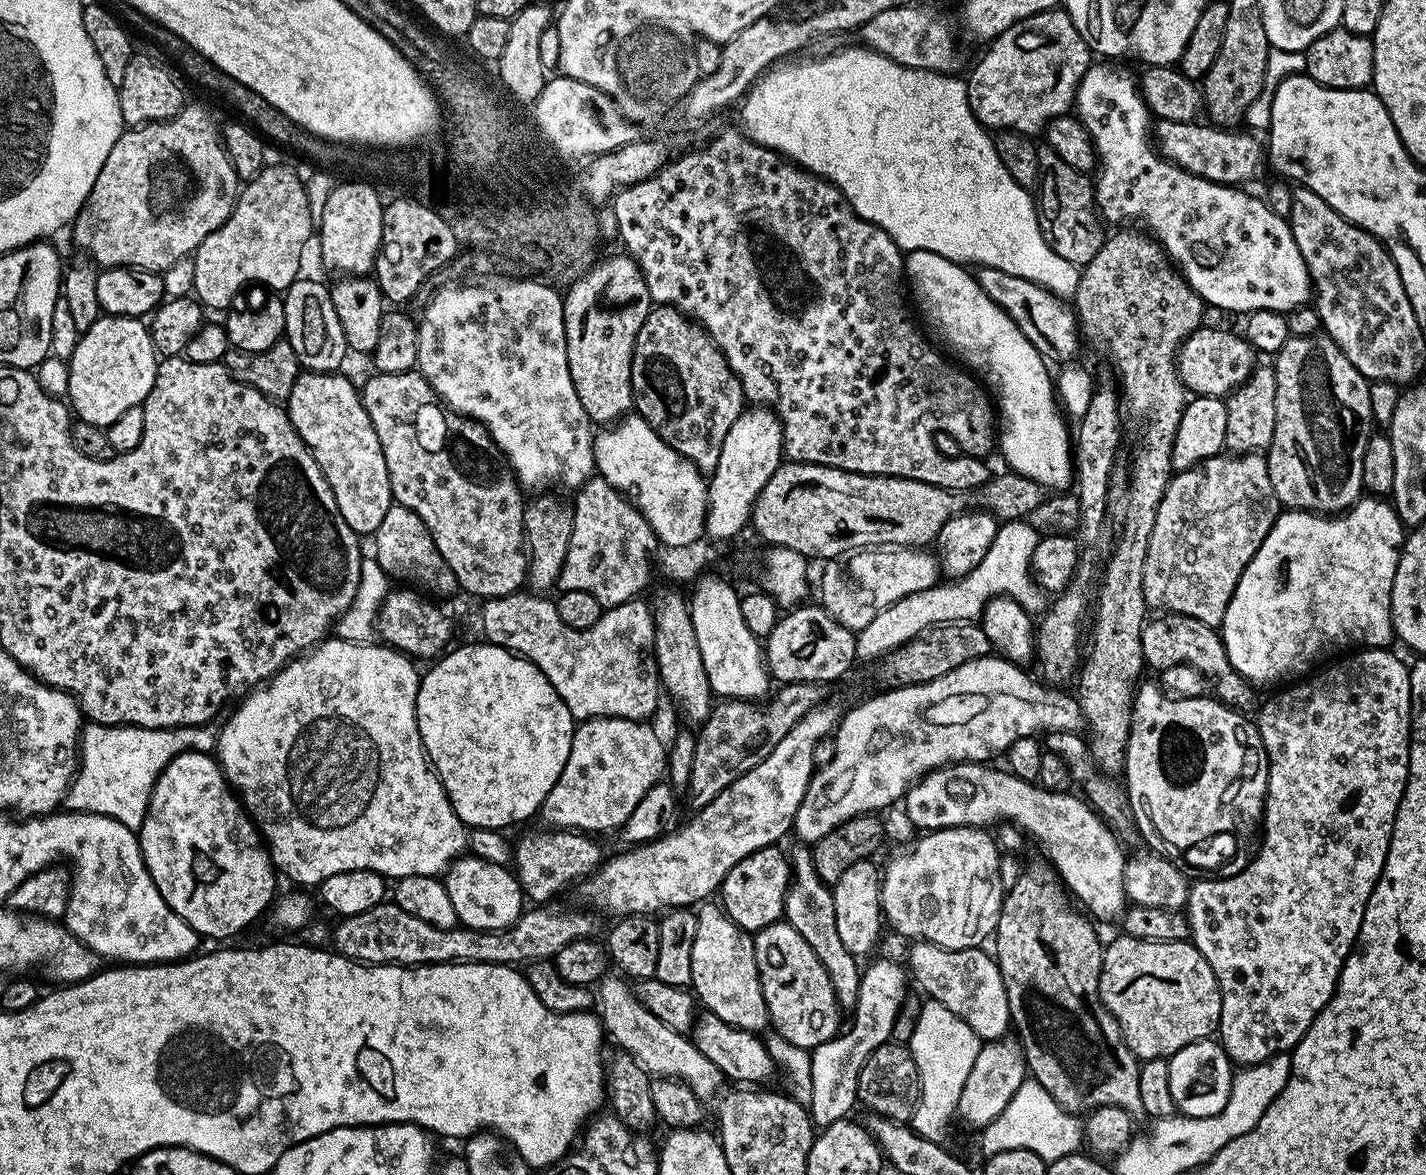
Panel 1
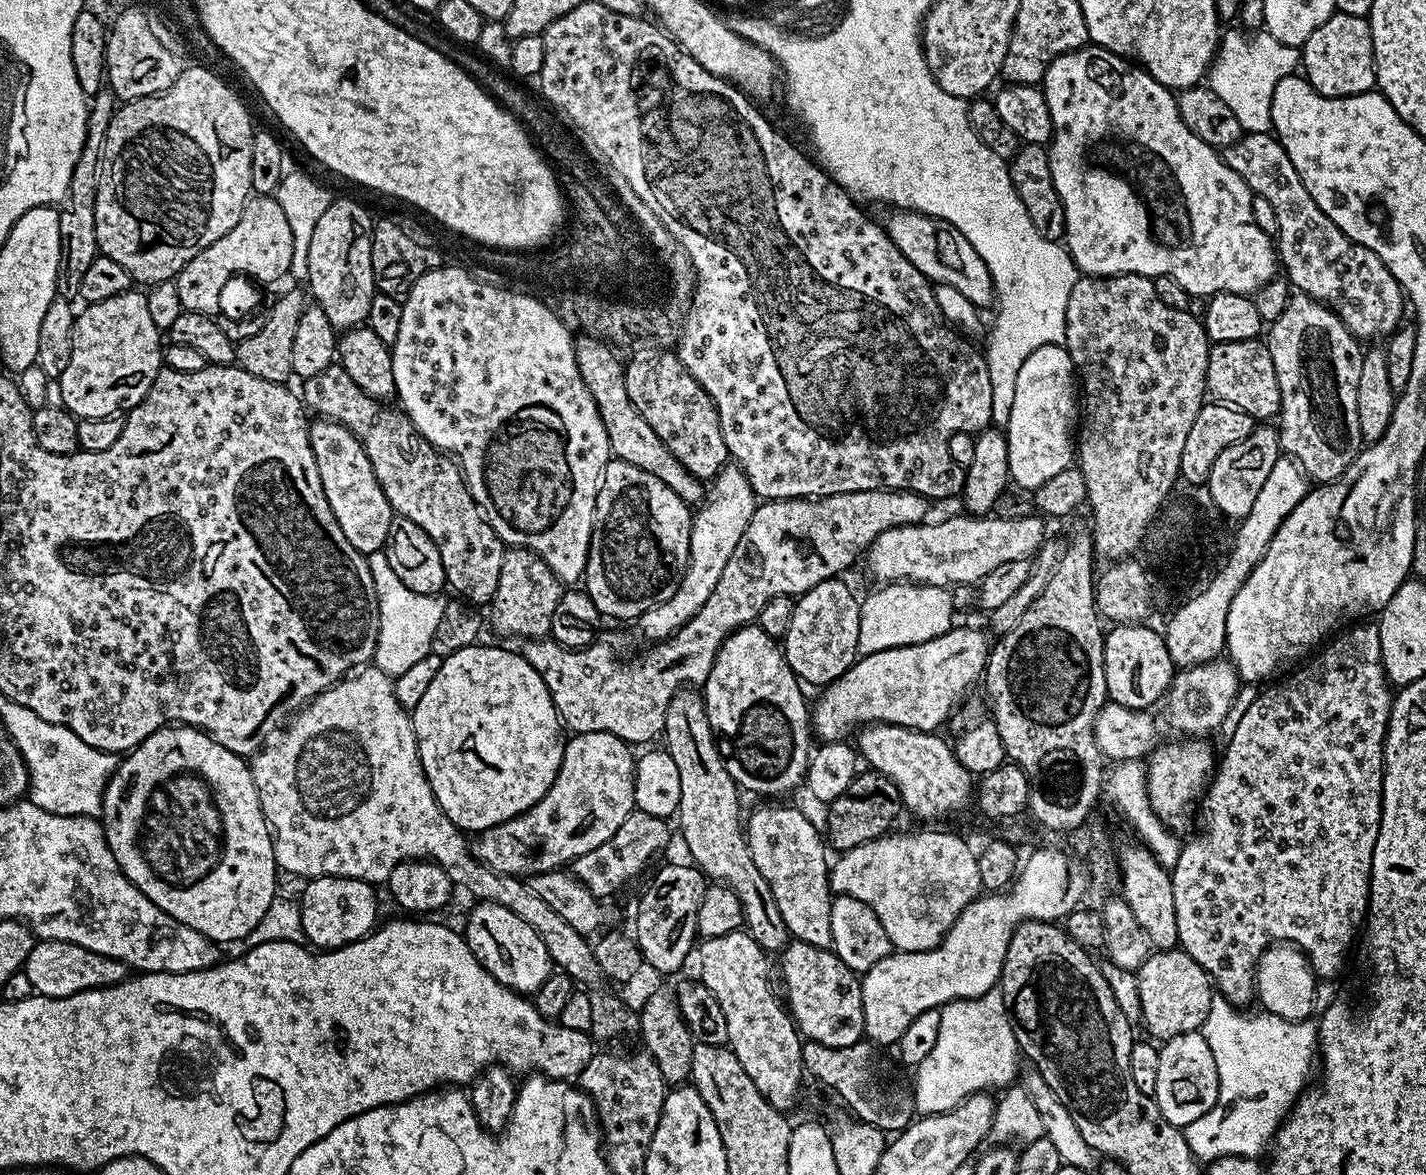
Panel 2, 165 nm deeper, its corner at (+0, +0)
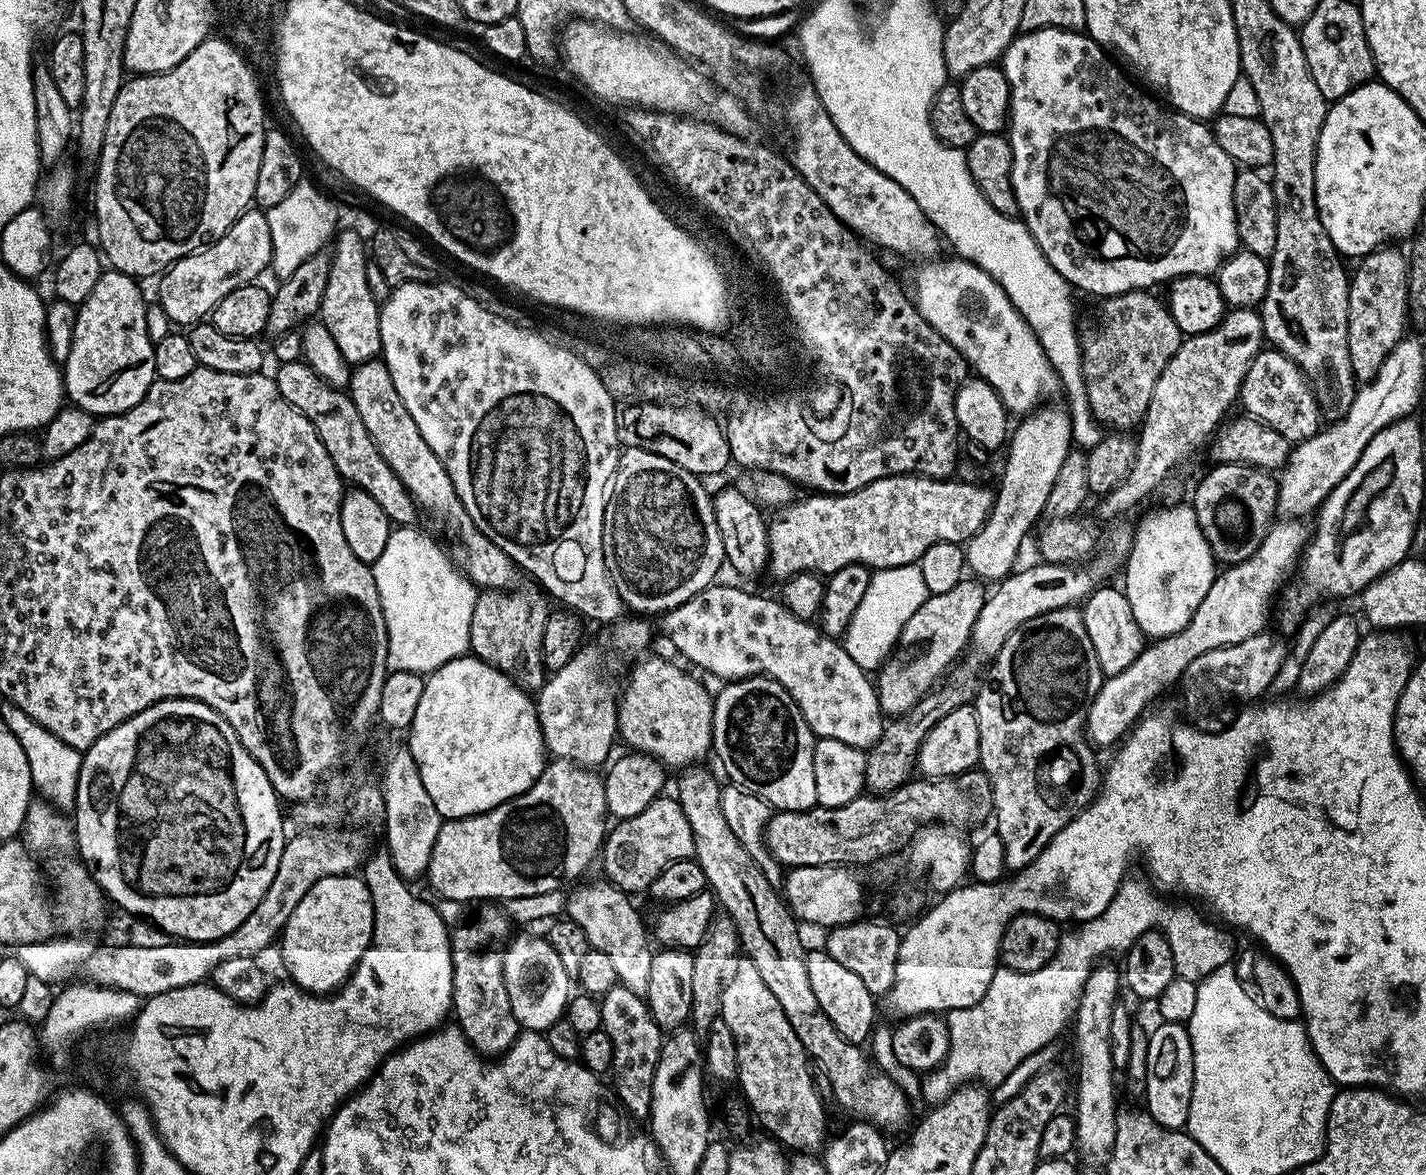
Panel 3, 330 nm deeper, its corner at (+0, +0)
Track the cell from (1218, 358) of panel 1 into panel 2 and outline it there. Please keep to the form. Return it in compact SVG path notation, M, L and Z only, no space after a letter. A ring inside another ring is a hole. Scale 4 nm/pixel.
M1259 339L1243 340L1242 342L1213 343L1208 350L1208 387L1217 401L1228 404L1232 408L1242 410L1252 416L1253 421L1268 422L1280 414L1280 391L1278 390L1278 374L1274 374L1274 362L1270 358L1267 343Z

